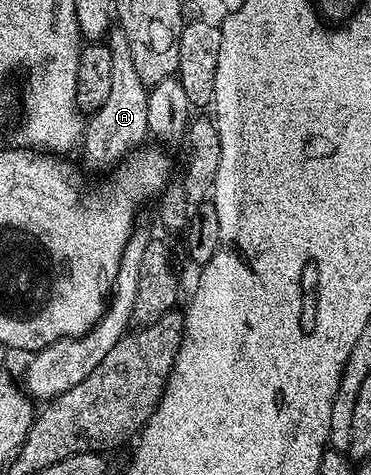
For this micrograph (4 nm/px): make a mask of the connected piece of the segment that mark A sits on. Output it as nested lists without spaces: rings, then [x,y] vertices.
[[[114,26],[108,32],[107,44],[112,58],[111,87],[105,97],[105,104],[86,122],[81,147],[84,147],[88,159],[93,164],[111,167],[136,150],[146,140],[144,137],[148,136],[149,89],[133,66],[129,41],[119,26]]]

